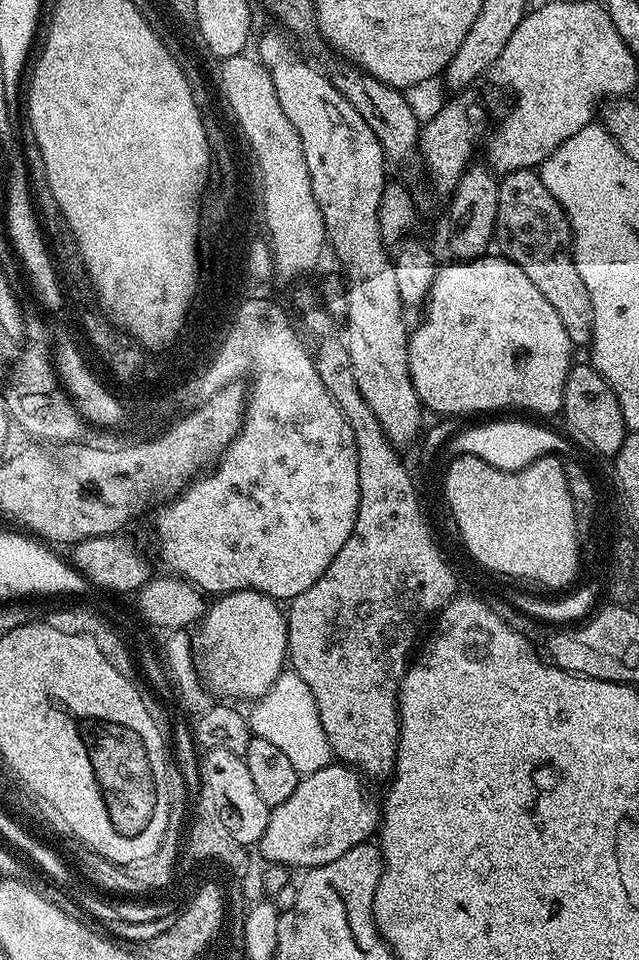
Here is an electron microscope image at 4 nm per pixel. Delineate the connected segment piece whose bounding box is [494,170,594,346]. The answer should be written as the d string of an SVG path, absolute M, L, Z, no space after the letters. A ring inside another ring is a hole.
M535 171L507 173L499 181L498 214L496 215L496 235L494 244L499 255L514 262L538 286L542 298L554 306L554 310L566 329L566 338L573 346L591 345L594 310L590 306L590 290L578 274L576 261L571 251L566 250L566 243L571 239L572 224L564 207L546 190Z

